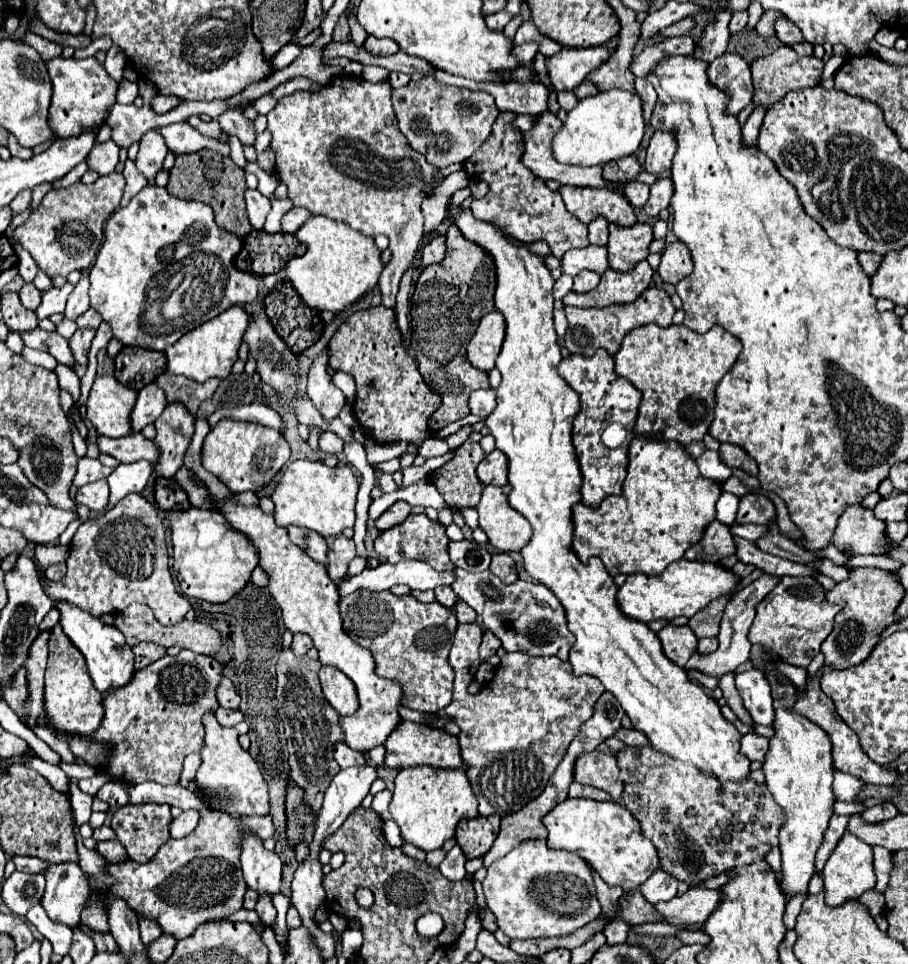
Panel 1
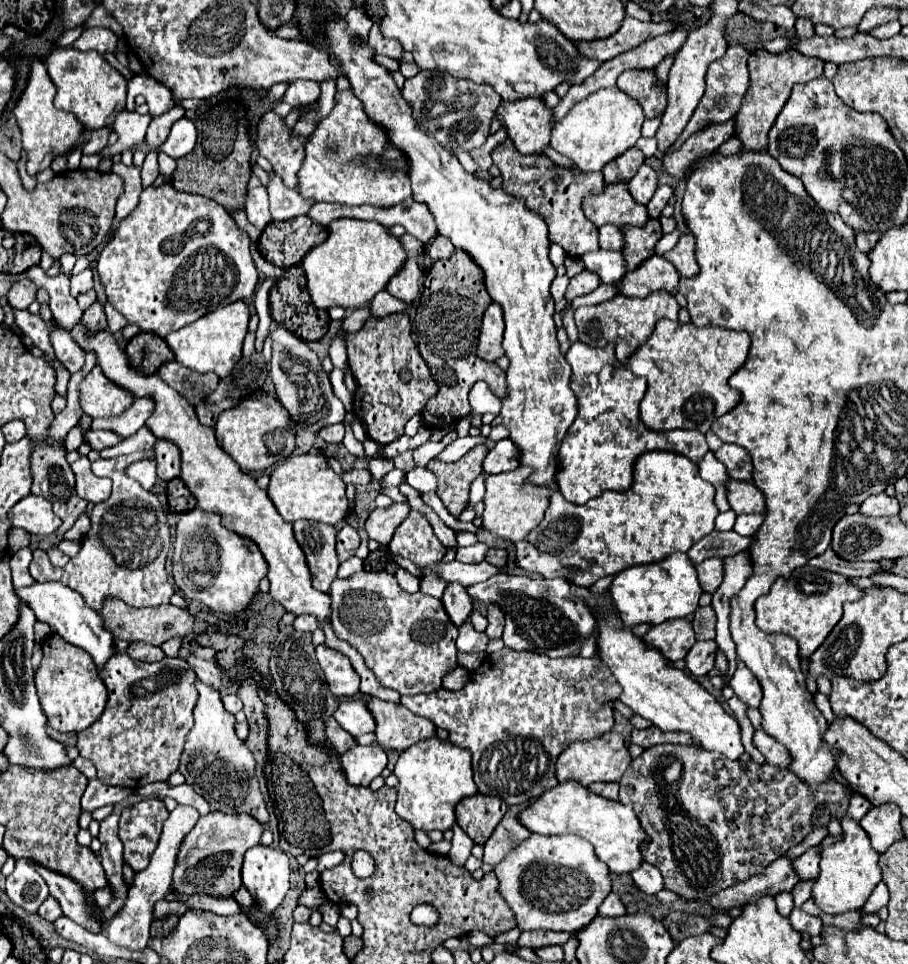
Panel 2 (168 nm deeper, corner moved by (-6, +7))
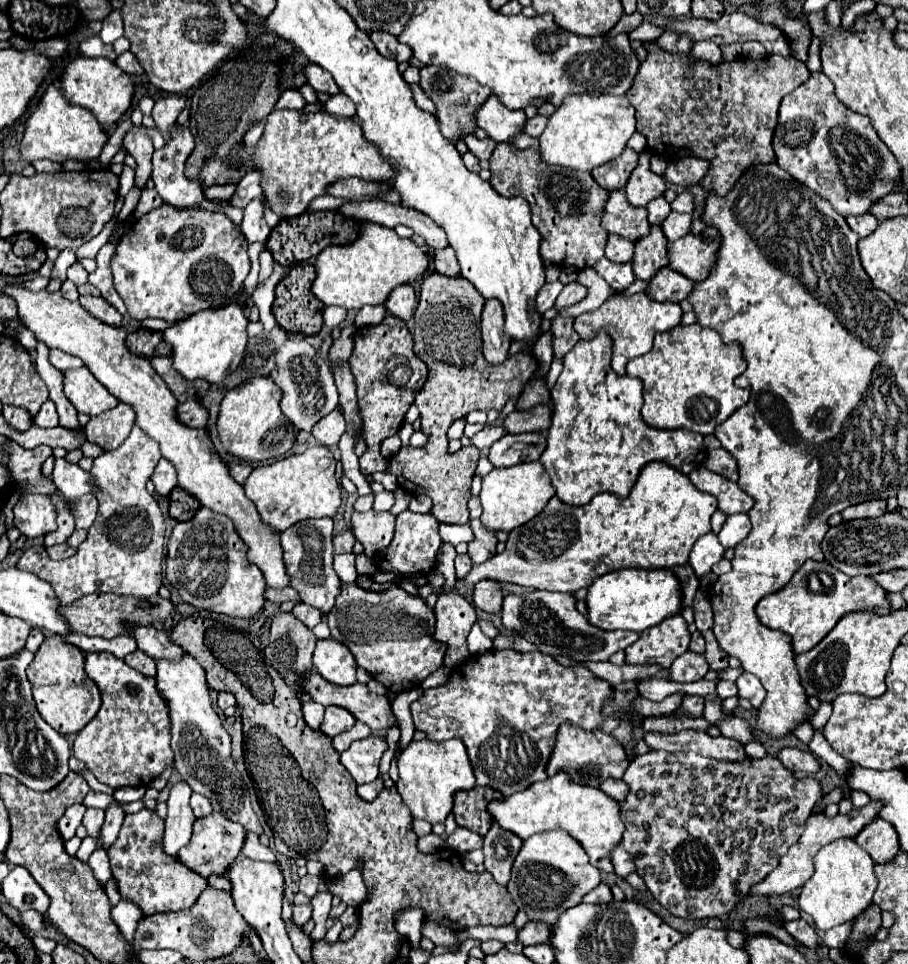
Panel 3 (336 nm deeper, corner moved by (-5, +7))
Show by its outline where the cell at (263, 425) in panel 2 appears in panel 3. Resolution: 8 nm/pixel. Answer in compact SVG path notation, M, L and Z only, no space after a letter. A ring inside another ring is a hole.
M254 376L226 392L218 414L218 434L224 450L230 456L246 462L260 462L280 458L292 448L296 428L282 414L280 398L280 388L268 376Z

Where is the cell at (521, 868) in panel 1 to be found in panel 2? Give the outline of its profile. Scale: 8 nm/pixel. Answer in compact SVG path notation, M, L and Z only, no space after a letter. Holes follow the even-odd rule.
M531 834L527 842L515 846L497 866L495 874L499 880L499 892L509 908L515 912L517 928L527 930L555 930L555 932L577 932L585 928L595 916L603 898L611 892L609 868L597 860L591 844L579 836L539 836Z

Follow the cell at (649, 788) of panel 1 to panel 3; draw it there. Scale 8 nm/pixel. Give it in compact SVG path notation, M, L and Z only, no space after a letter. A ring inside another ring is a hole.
M650 750L648 754L642 756L634 756L626 774L624 774L624 782L630 786L630 792L624 800L624 806L620 816L622 822L626 826L624 834L622 834L622 846L626 848L626 852L630 852L630 856L634 858L636 864L636 872L638 876L644 880L646 888L650 890L650 894L674 916L678 918L714 918L714 916L722 916L728 914L736 908L736 904L740 904L750 888L758 882L762 882L778 864L780 858L786 854L786 850L798 842L798 838L804 832L806 826L806 818L810 816L814 804L820 798L820 784L814 778L804 778L804 780L796 780L794 774L782 766L782 762L778 758L762 758L762 760L744 760L740 764L734 762L720 762L720 760L710 760L704 758L700 754L694 752L666 752L666 750Z

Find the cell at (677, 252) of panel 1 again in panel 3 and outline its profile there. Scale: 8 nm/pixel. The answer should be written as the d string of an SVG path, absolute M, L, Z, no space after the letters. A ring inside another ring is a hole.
M704 228L700 234L688 234L668 246L670 268L692 282L702 282L718 260L718 230Z

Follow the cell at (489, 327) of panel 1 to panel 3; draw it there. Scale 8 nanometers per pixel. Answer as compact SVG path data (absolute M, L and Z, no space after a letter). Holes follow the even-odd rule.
M486 300L482 310L482 352L490 364L502 364L508 358L510 338L504 334L504 312L498 300Z

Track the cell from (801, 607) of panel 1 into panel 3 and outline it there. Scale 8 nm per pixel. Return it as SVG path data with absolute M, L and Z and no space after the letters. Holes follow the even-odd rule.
M806 560L806 564L802 564L802 568L792 576L790 584L764 596L756 606L756 614L764 626L780 630L792 638L794 654L814 648L842 616L860 610L874 614L890 612L886 590L872 576L848 576L826 562L814 560Z

